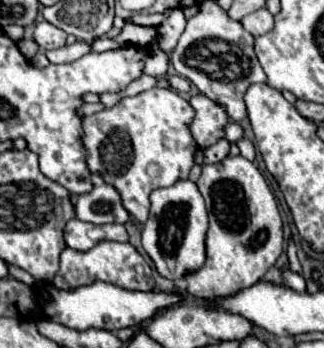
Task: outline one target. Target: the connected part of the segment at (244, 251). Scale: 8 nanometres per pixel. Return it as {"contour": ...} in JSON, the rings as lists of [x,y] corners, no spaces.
{"contour":[[[226,156],[222,162],[216,164],[202,164],[202,174],[196,182],[200,194],[206,200],[206,210],[210,214],[210,230],[206,236],[206,264],[198,270],[186,276],[188,280],[188,294],[206,300],[214,296],[228,296],[242,288],[248,288],[256,284],[270,266],[276,264],[278,256],[282,254],[282,220],[278,214],[276,200],[264,182],[258,168],[246,160],[244,156]]]}

